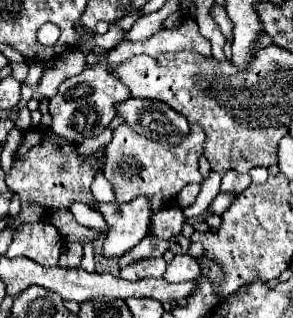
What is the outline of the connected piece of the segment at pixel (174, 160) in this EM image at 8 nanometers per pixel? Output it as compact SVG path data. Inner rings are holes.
M125 123L113 131L113 141L105 149L105 177L113 183L115 195L119 203L129 203L139 195L145 195L153 207L153 211L171 205L177 193L189 183L201 183L203 177L199 173L199 157L203 155L205 131L199 125L191 125L191 131L183 143L175 147L167 147L167 143L159 143L147 137L141 137L133 127Z

